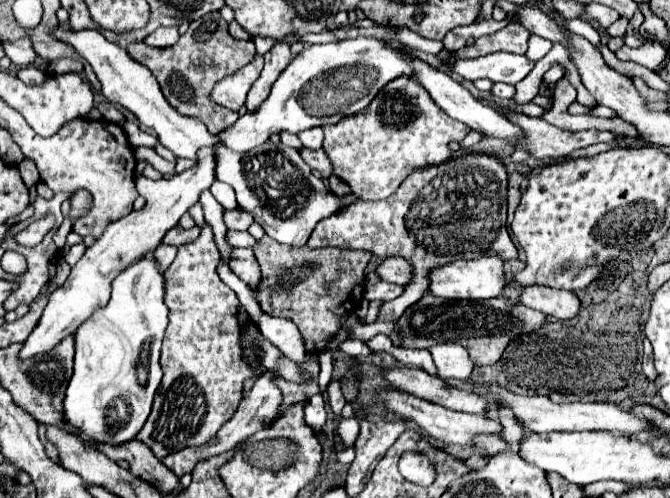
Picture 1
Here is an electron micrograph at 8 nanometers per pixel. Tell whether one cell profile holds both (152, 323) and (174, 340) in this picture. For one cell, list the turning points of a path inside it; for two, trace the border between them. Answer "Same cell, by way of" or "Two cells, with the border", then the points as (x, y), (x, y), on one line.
Two cells, with the border (149, 416), (154, 396), (163, 378), (160, 352), (168, 325), (168, 309), (164, 302), (164, 274)

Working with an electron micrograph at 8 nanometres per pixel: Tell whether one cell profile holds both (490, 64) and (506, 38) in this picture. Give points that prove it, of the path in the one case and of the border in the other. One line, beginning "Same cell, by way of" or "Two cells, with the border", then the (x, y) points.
Two cells, with the border (442, 60), (445, 60), (446, 56), (477, 58), (488, 54), (493, 54), (496, 52), (525, 54)

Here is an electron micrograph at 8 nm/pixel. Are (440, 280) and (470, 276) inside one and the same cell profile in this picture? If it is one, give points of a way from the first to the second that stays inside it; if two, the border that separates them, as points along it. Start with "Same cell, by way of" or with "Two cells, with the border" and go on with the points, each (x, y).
Same cell, by way of (455, 274)

